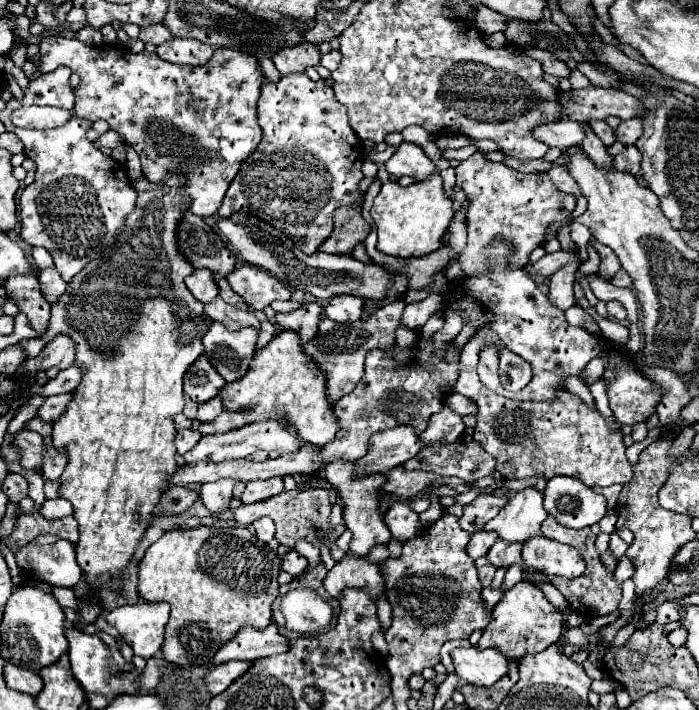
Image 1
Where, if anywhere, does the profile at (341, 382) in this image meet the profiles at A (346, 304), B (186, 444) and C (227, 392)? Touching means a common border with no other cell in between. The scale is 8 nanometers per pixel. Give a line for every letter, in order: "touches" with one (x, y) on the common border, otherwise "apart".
A: touches (340, 321)
B: apart
C: touches (321, 371)

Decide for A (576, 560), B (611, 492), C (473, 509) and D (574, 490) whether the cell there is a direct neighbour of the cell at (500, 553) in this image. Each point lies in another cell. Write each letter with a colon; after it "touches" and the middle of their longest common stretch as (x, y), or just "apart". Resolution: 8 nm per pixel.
A: touches (520, 552)
B: apart
C: apart
D: apart

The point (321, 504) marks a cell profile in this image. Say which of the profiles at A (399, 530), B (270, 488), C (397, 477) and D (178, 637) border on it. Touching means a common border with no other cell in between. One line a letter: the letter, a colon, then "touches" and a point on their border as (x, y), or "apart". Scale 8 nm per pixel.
A: apart
B: touches (263, 499)
C: apart
D: touches (243, 526)

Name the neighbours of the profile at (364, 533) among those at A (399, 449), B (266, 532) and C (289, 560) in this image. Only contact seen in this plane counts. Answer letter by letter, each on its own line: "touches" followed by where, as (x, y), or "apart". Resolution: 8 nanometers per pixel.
A: touches (366, 475)
B: apart
C: apart

